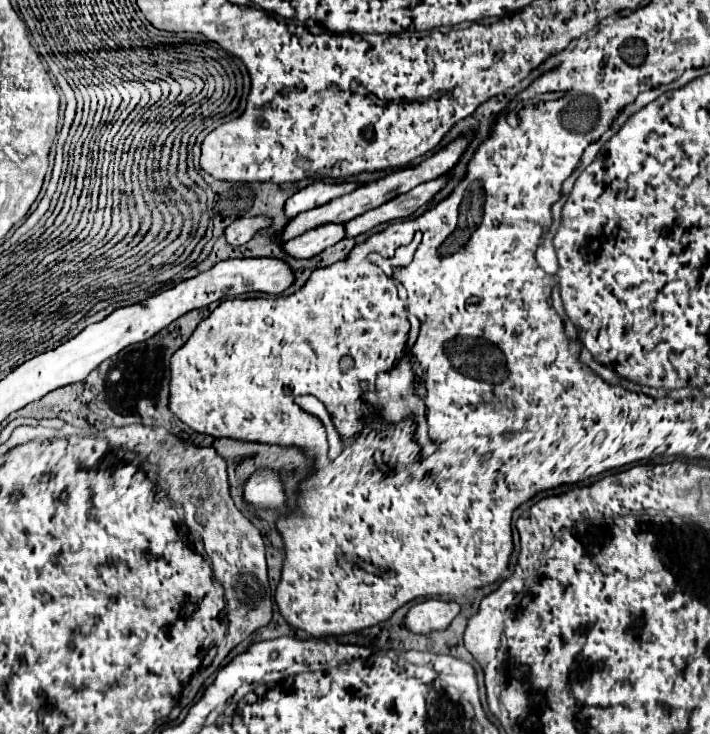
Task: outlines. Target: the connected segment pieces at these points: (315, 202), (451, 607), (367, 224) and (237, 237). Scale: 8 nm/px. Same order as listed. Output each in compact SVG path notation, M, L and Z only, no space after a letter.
M312 183L300 191L296 191L284 205L284 215L286 217L296 217L298 213L310 211L314 207L326 205L328 201L340 197L340 195L348 195L356 189L356 183Z
M426 599L426 601L410 607L402 625L412 633L432 633L432 631L446 629L458 613L460 613L458 603Z
M438 177L434 181L422 183L422 185L414 187L412 191L402 193L402 195L390 199L388 203L376 207L376 209L370 209L364 215L360 215L360 217L356 217L352 221L346 221L344 223L346 237L356 237L360 233L366 233L366 231L374 229L380 223L410 217L418 207L422 207L426 201L430 201L444 187L444 183L446 183L446 177Z
M242 217L242 219L236 219L232 225L228 225L224 229L224 239L226 243L238 247L238 245L244 245L246 241L250 241L258 231L266 229L270 225L270 219L268 217Z

